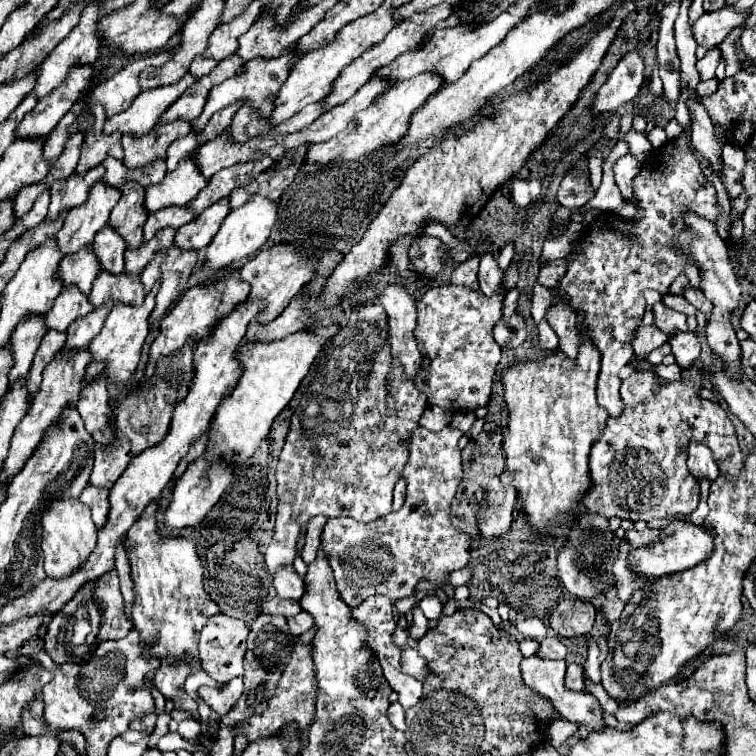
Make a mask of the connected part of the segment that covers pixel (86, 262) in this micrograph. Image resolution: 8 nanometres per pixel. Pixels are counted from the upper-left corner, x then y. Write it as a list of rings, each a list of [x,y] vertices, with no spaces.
[[[81,249],[79,253],[61,259],[57,269],[57,279],[61,279],[63,287],[75,285],[81,293],[89,295],[89,289],[97,277],[101,267],[97,265],[97,257],[91,249]]]

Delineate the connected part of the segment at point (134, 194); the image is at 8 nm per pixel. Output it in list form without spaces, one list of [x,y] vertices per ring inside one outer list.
[[[127,183],[121,189],[121,199],[111,211],[109,227],[115,229],[127,243],[127,249],[137,249],[143,243],[143,225],[147,221],[147,213],[143,209],[143,193],[141,185]]]

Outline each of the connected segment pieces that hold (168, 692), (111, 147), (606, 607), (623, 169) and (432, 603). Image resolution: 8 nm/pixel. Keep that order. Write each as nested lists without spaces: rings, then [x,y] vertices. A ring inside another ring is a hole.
[[[153,501],[127,531],[127,541],[131,545],[131,575],[137,591],[131,619],[141,635],[145,657],[159,661],[153,677],[155,687],[161,689],[165,699],[173,699],[177,691],[183,689],[191,669],[201,665],[201,659],[197,657],[199,631],[209,617],[219,613],[219,605],[203,589],[203,565],[197,557],[195,543],[187,537],[159,533],[155,519],[157,507],[159,501]]]
[[[89,133],[89,135],[85,135],[83,147],[81,147],[81,157],[75,167],[75,173],[87,173],[89,169],[103,163],[107,157],[115,157],[115,159],[123,157],[121,135],[113,133],[109,137],[105,137],[105,135],[95,137],[93,133]]]
[[[609,589],[607,599],[605,599],[603,607],[599,607],[599,611],[605,615],[607,625],[613,625],[613,623],[619,619],[619,615],[621,615],[621,611],[623,611],[623,603],[617,599],[615,589]]]
[[[633,155],[621,157],[621,159],[615,163],[615,167],[613,167],[613,171],[615,171],[615,183],[619,185],[623,199],[625,199],[625,201],[631,201],[631,203],[635,203],[633,189],[631,189],[631,179],[637,175],[637,169],[639,169],[639,167],[641,167],[641,163],[639,163]]]
[[[427,595],[419,601],[419,607],[423,609],[425,617],[431,621],[431,619],[439,619],[443,615],[443,603],[437,595]]]

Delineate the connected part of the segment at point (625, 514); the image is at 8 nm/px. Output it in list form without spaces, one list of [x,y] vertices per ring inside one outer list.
[[[697,359],[689,369],[681,371],[679,381],[665,381],[661,383],[659,375],[655,371],[635,371],[631,377],[627,377],[621,383],[621,401],[625,403],[625,411],[619,419],[609,417],[607,427],[593,443],[591,449],[591,479],[593,479],[593,491],[585,495],[583,505],[589,507],[591,513],[603,515],[605,519],[619,517],[627,521],[651,521],[651,519],[667,519],[677,515],[689,515],[695,511],[699,503],[699,483],[695,483],[695,477],[687,471],[687,447],[689,441],[701,441],[707,445],[713,453],[713,459],[719,465],[721,473],[737,473],[741,469],[743,453],[737,443],[735,425],[727,417],[725,409],[719,403],[713,403],[709,399],[701,399],[699,393],[703,391],[703,373],[705,367]]]

